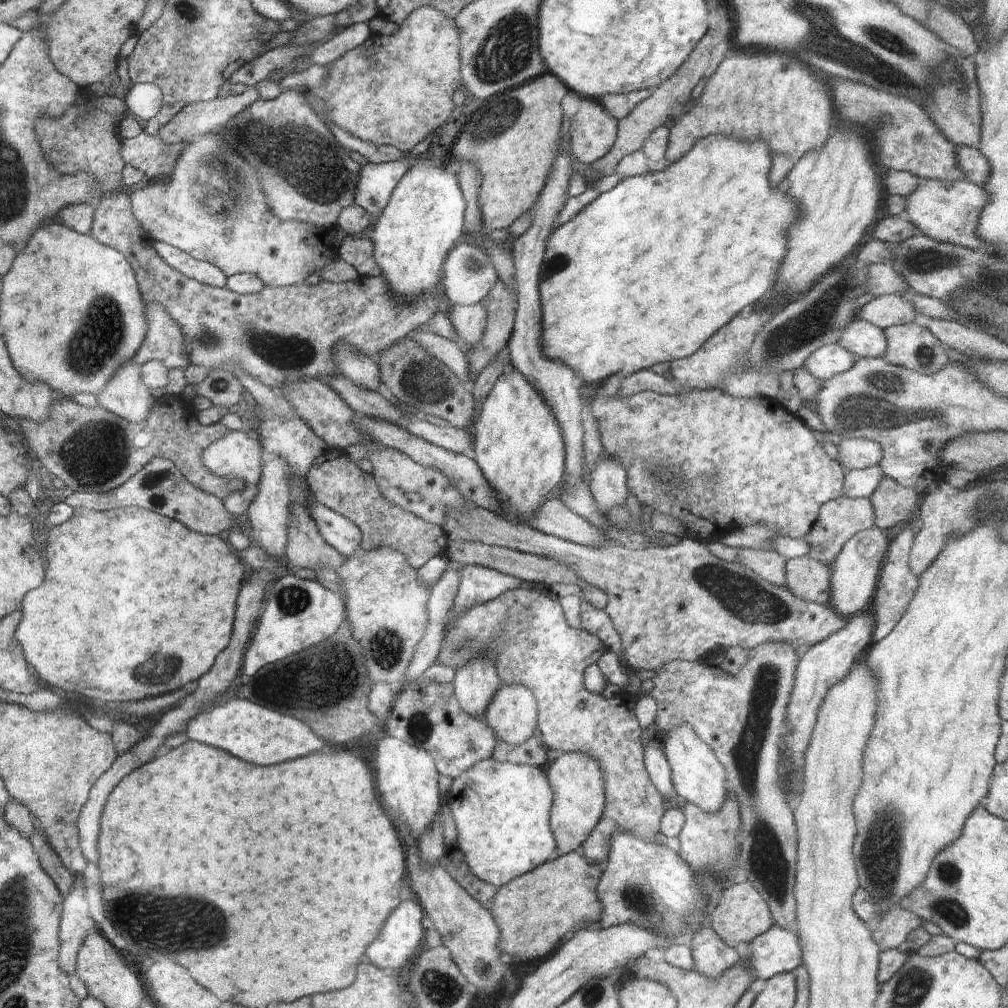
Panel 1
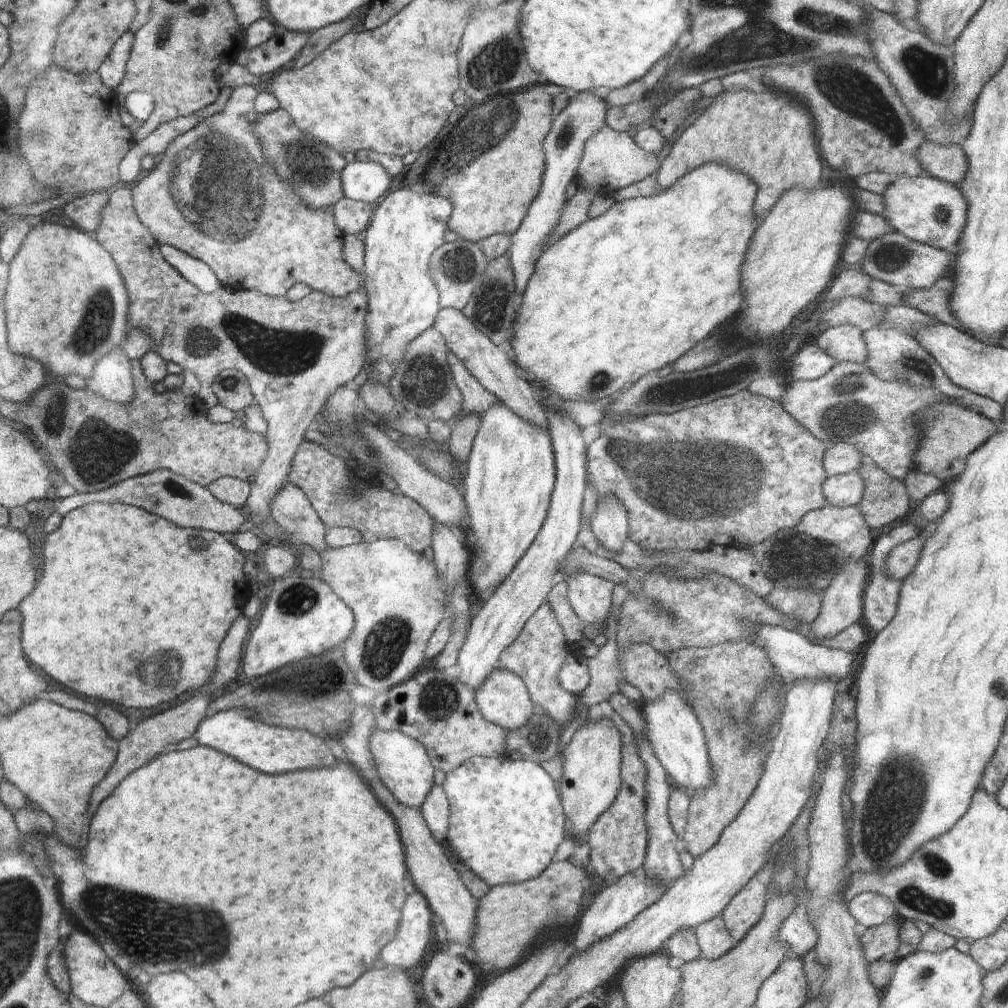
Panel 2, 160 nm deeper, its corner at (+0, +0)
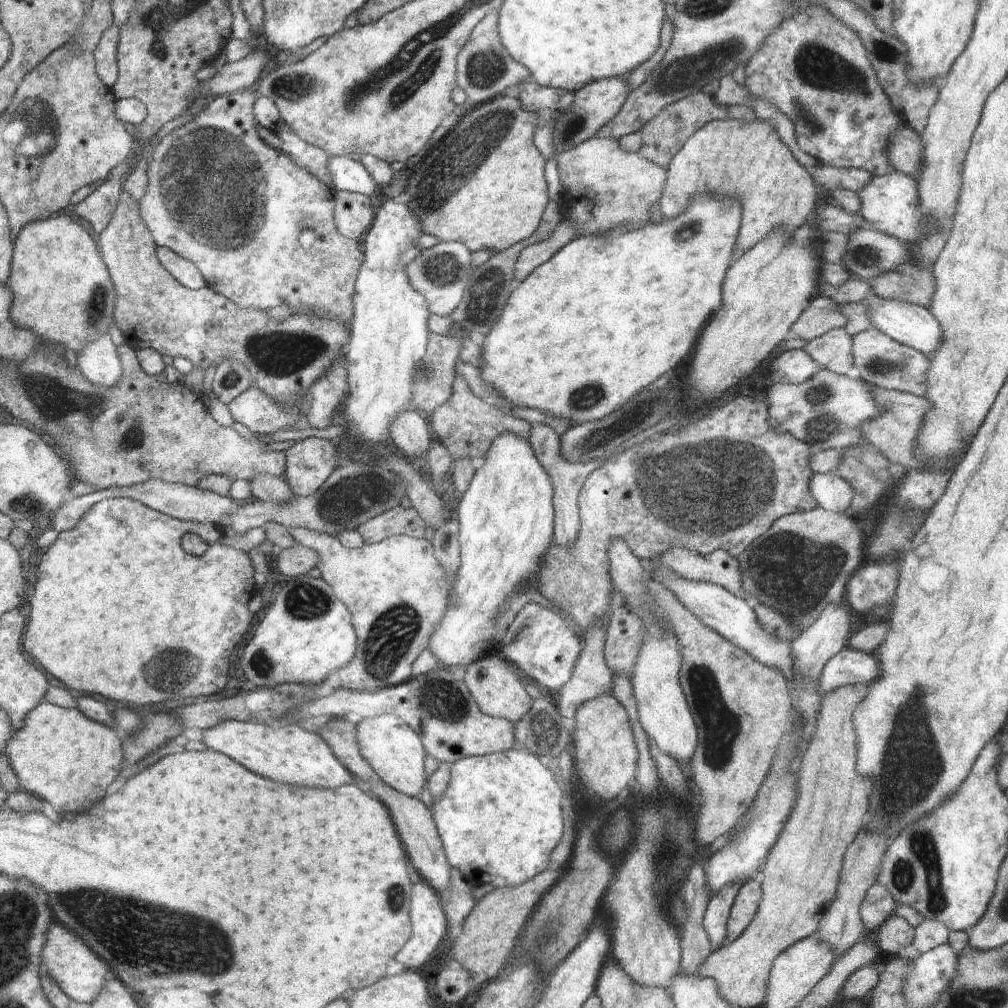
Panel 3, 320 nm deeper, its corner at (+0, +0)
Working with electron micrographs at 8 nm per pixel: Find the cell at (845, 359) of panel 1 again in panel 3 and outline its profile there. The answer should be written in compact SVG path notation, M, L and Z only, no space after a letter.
M803 350L782 351L773 360L770 379L775 384L801 384L809 380L819 365Z

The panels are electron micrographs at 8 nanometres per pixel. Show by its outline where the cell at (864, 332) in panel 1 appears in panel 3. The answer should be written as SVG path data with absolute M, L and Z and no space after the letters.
M842 327L808 341L803 350L820 369L827 369L838 375L853 374L852 337Z

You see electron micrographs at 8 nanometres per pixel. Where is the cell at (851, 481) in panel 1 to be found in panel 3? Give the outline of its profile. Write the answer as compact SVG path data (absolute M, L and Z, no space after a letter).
M836 472L814 473L809 490L817 507L834 513L846 513L853 498L852 488Z

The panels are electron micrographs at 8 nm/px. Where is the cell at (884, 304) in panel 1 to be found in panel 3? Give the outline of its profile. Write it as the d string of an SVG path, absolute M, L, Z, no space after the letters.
M821 293L813 296L807 308L800 314L799 320L794 322L793 337L810 341L830 330L844 328L847 317L839 312L839 306Z

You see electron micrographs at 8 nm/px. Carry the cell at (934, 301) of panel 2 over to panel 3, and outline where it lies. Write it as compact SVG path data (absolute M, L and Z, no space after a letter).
M912 262L898 264L893 271L884 272L870 282L871 292L882 299L895 299L914 305L928 307L935 290L935 281L930 271L918 269Z

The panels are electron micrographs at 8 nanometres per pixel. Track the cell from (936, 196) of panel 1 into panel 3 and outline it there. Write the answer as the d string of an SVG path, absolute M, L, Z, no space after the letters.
M894 170L883 176L874 176L869 184L857 193L857 196L860 197L862 205L858 213L862 220L867 221L874 230L895 237L906 244L912 244L925 237L929 226L932 225L931 221L926 221L919 212L917 180L912 175Z

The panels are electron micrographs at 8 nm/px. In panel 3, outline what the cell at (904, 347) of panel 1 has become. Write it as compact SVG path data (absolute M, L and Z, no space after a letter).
M871 327L852 337L853 373L864 383L884 389L903 391L925 397L926 374L931 369L926 355L895 342L891 337Z

